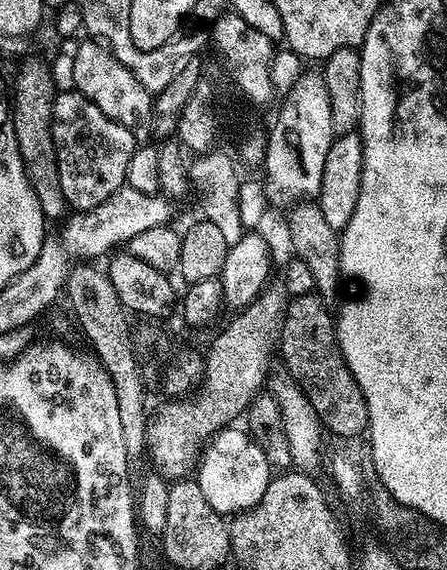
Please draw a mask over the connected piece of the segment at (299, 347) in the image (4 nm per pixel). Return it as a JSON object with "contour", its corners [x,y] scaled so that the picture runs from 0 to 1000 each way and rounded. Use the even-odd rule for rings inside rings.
{"contour":[[[709,514],[644,528],[620,614],[626,623],[633,619],[640,654],[700,709],[725,756],[758,768],[794,768],[823,753],[821,704],[758,609],[752,560]]]}

